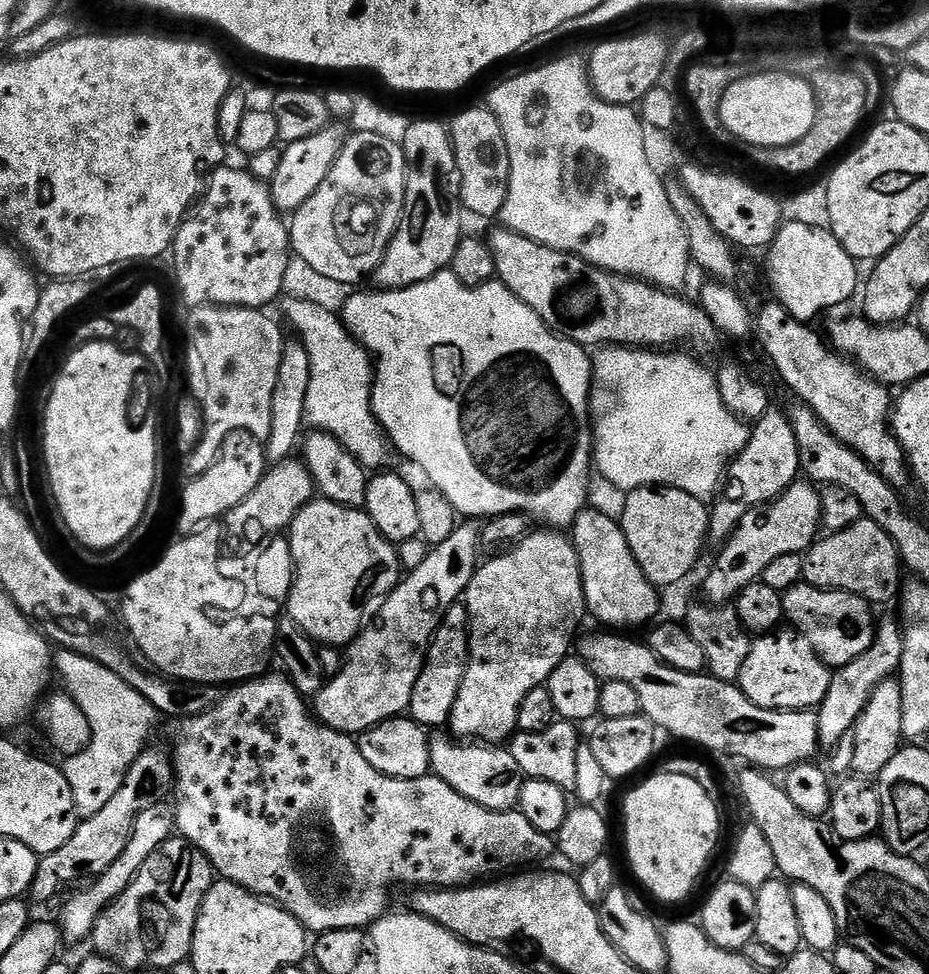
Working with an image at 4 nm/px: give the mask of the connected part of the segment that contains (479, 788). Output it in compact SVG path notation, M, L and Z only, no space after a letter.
M444 734L433 735L430 740L431 771L438 779L446 782L454 790L458 790L458 794L462 794L462 798L470 798L470 802L478 802L478 806L486 806L486 810L508 812L519 805L520 788L524 785L525 777L507 747L489 746L483 742L454 742L451 735L440 735Z

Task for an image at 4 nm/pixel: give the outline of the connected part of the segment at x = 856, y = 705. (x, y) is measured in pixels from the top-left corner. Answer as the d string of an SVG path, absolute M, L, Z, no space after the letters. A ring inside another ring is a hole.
M893 618L893 620L883 620L881 619L876 625L876 637L870 642L870 646L866 650L862 650L862 654L858 654L858 658L854 658L854 662L846 662L846 666L835 669L833 671L832 677L830 678L830 690L826 690L826 698L822 698L819 708L815 709L816 717L818 718L818 730L820 731L820 747L824 750L831 750L835 745L841 741L842 734L852 729L855 729L856 719L862 714L862 710L868 704L870 698L872 697L872 692L878 685L883 682L883 680L893 679L899 673L900 662L902 656L902 642L904 641L904 629L902 627L901 621L899 619Z

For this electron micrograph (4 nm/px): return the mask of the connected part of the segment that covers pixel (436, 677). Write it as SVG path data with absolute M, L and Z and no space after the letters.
M457 602L446 610L438 630L434 634L428 656L424 660L418 682L414 682L414 694L410 694L407 715L426 730L440 730L452 719L454 702L462 686L464 671L468 665L468 609Z

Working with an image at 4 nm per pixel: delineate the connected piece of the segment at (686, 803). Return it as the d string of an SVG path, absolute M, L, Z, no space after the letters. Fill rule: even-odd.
M663 770L657 771L657 776L652 776L649 778L649 780L644 780L641 782L640 785L637 786L636 789L633 790L632 793L629 794L628 797L624 800L624 848L626 851L628 851L628 864L630 867L632 867L632 872L634 875L637 876L638 879L640 879L640 884L642 887L645 888L646 891L649 892L652 896L657 896L660 900L665 900L668 904L676 904L679 902L679 900L684 900L687 898L688 895L692 892L692 887L696 884L696 879L699 878L700 875L704 872L704 867L708 864L708 859L712 856L712 851L716 848L716 843L720 840L720 812L716 807L718 807L717 801L714 801L710 798L710 794L706 794L706 790L702 790L702 786L698 786L698 782L693 782L691 778L682 778L682 774L670 774L669 772L665 772Z

